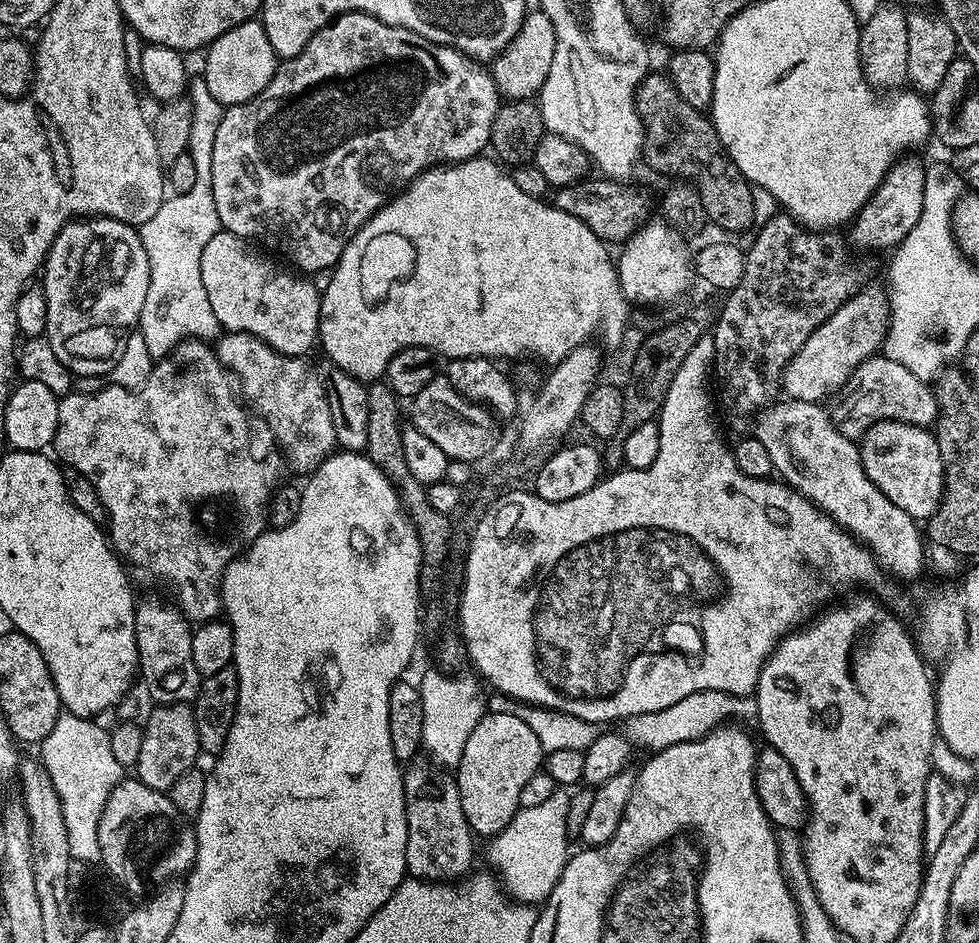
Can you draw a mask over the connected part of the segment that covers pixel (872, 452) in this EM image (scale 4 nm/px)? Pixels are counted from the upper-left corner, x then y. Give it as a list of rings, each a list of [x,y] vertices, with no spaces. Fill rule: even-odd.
[[[880,420],[864,431],[858,441],[862,466],[901,510],[906,510],[917,522],[926,522],[938,510],[944,493],[944,467],[935,435],[928,428],[919,428],[901,420]]]

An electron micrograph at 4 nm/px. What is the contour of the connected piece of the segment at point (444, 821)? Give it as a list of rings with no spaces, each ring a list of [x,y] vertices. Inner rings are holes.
[[[428,768],[404,772],[406,802],[407,875],[429,882],[456,882],[473,871],[472,840],[474,833],[462,810],[459,788],[451,775],[436,776]]]

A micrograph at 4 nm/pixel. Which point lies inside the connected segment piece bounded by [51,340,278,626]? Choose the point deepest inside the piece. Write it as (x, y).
(184, 495)

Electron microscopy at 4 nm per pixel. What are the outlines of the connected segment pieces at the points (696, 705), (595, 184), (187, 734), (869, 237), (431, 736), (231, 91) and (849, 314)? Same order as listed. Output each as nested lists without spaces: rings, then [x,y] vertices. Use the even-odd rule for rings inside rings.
[[[702,690],[694,694],[686,694],[682,702],[674,702],[674,706],[666,706],[666,710],[643,712],[637,716],[629,716],[623,721],[622,732],[633,745],[648,748],[649,753],[660,752],[671,744],[679,744],[681,740],[697,740],[707,732],[713,732],[725,722],[743,722],[752,726],[757,723],[758,706],[755,695],[735,696],[729,692],[718,690]]]
[[[585,178],[575,184],[557,187],[556,197],[554,197],[556,208],[586,222],[586,226],[590,226],[590,230],[594,230],[594,234],[598,234],[598,238],[602,241],[623,242],[627,240],[641,224],[645,223],[649,215],[643,198],[634,189],[628,188],[632,186],[627,183],[607,178],[592,179]]]
[[[191,703],[161,704],[153,707],[153,712],[143,721],[144,737],[142,751],[134,769],[135,779],[141,780],[150,790],[167,793],[168,789],[182,778],[197,763],[196,755],[201,755],[200,735],[196,725],[196,714]]]
[[[901,158],[893,164],[890,171],[882,178],[882,182],[874,190],[874,194],[866,201],[851,221],[852,244],[864,252],[872,252],[875,248],[895,249],[918,226],[918,218],[922,218],[922,190],[924,189],[923,163],[912,158]]]
[[[444,670],[428,672],[418,687],[422,694],[422,748],[425,753],[433,752],[440,760],[449,760],[456,766],[466,747],[466,740],[486,713],[485,685],[475,675],[449,674]]]
[[[256,18],[226,30],[226,34],[222,34],[213,44],[208,45],[203,56],[202,78],[210,94],[214,94],[214,98],[218,98],[218,102],[225,106],[241,104],[266,90],[278,67],[274,46],[270,46],[270,38],[266,38],[264,25]]]
[[[870,284],[861,287],[855,296],[834,310],[834,314],[806,338],[802,350],[790,358],[782,377],[782,392],[787,399],[820,404],[827,392],[839,393],[859,364],[883,349],[888,336],[890,296],[885,289],[883,292],[878,285]]]

